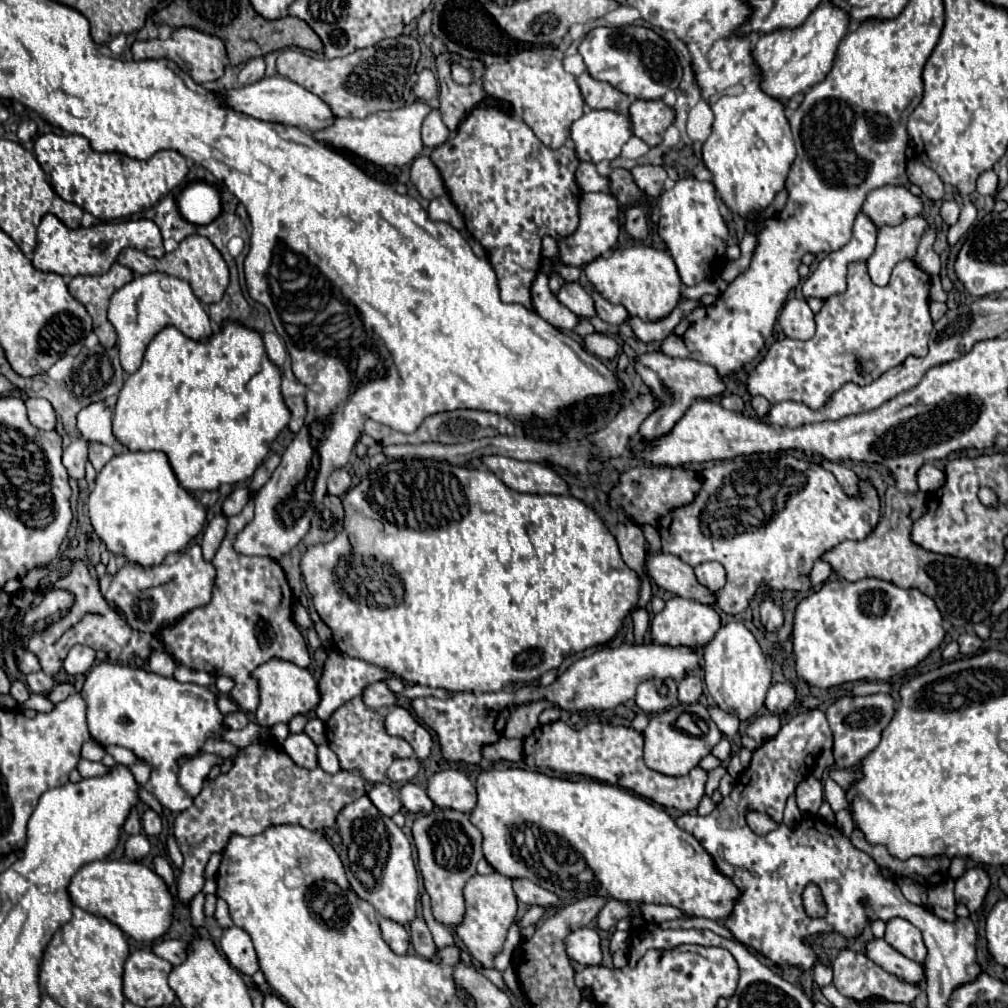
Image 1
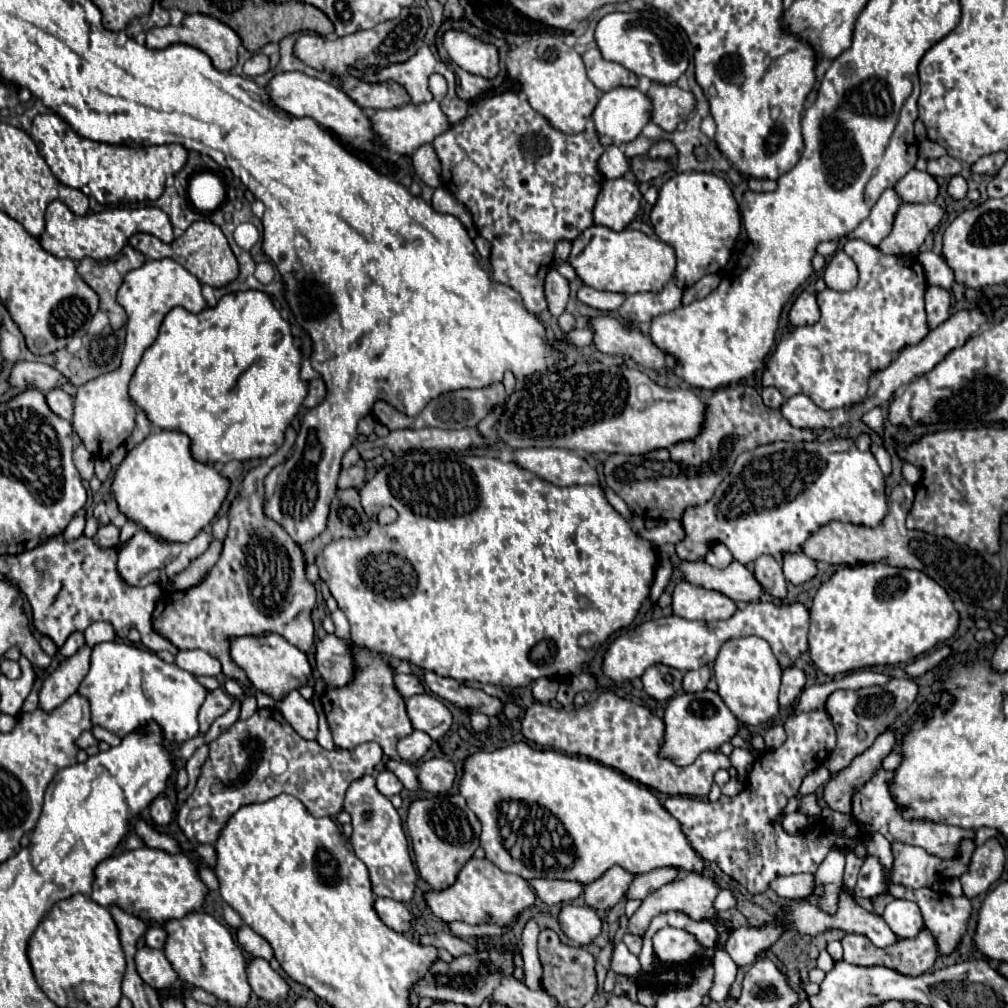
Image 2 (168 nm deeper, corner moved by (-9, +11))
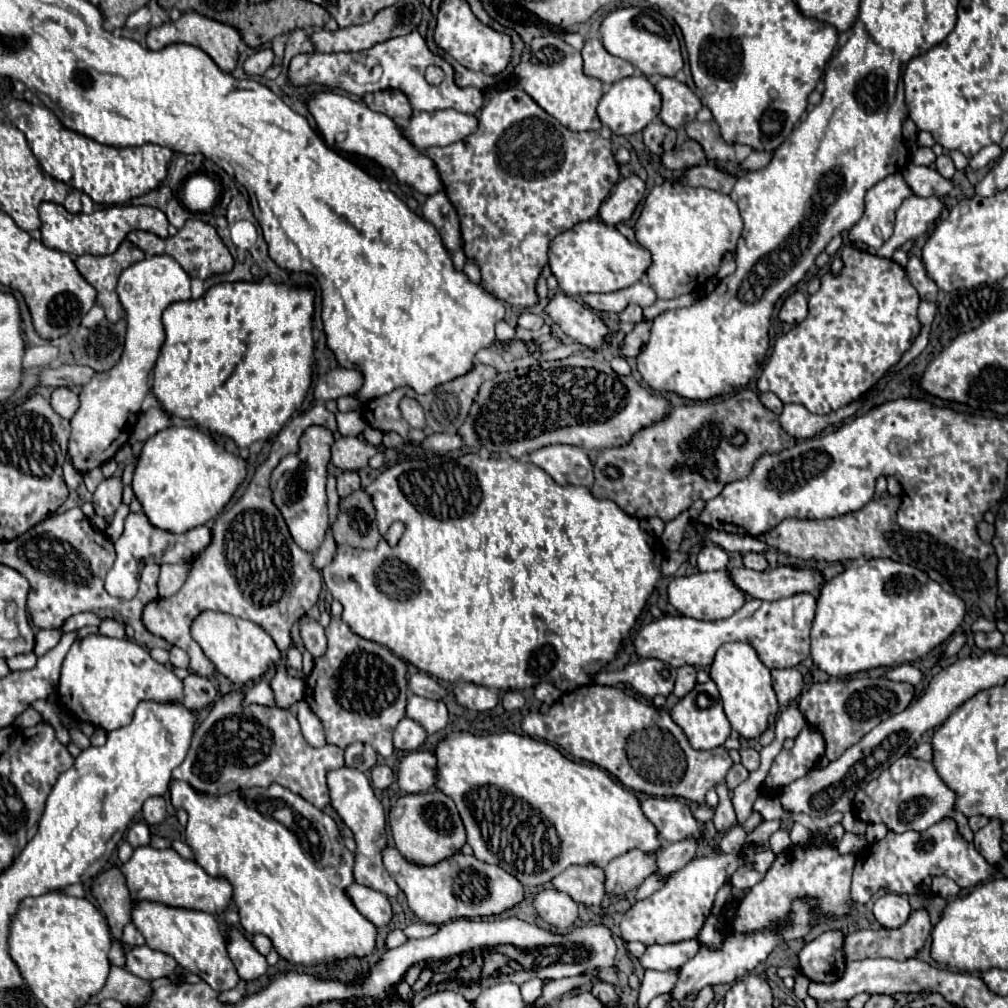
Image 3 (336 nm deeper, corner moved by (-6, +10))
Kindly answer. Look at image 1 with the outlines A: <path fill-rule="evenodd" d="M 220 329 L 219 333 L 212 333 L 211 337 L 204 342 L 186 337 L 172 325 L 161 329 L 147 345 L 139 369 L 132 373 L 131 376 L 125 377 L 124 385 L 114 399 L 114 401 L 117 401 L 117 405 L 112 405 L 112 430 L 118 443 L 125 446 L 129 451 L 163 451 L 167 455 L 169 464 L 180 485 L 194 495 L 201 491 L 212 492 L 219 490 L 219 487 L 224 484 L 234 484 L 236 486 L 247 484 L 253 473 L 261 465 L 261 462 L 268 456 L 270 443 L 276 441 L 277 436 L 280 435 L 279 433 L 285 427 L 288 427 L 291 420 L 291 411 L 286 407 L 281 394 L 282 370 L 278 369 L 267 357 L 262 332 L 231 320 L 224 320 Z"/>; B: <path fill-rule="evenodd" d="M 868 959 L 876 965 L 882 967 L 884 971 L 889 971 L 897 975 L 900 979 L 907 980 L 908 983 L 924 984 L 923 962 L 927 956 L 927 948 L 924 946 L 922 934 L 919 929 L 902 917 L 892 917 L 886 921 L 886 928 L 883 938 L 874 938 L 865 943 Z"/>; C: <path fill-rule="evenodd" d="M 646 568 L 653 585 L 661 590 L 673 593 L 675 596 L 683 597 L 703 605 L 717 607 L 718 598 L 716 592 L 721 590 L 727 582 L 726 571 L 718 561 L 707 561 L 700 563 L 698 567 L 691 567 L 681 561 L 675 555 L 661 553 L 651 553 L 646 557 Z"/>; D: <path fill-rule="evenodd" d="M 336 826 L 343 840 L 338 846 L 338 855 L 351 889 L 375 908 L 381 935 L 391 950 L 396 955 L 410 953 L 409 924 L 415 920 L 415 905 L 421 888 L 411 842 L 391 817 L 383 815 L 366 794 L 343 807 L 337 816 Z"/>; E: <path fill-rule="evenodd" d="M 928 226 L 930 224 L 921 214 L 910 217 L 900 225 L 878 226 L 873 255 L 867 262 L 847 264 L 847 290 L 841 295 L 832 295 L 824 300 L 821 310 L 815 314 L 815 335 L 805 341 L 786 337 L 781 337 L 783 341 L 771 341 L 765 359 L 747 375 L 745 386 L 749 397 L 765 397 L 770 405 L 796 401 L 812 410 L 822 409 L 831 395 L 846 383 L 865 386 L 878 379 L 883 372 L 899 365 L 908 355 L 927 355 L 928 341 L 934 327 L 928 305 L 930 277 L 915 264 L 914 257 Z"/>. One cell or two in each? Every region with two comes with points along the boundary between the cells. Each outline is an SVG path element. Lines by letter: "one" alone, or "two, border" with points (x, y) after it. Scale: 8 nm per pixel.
A: one
B: two, border (881, 938), (900, 953), (922, 963)
C: two, border (694, 568), (693, 572), (696, 578), (702, 584), (716, 591)
D: two, border (378, 916), (391, 918), (408, 927)
E: two, border (913, 260), (901, 260), (891, 270), (884, 285), (876, 284), (868, 276), (866, 262)

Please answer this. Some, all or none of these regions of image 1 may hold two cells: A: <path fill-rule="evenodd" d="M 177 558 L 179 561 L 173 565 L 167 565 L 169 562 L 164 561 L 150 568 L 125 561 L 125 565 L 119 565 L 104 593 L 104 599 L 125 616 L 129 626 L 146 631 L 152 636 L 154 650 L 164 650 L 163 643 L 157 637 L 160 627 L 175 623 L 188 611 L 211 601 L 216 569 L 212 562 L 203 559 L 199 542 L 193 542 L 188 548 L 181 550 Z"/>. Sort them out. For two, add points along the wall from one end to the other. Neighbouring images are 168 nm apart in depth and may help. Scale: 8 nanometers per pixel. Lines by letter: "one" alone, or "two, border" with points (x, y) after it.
A: one

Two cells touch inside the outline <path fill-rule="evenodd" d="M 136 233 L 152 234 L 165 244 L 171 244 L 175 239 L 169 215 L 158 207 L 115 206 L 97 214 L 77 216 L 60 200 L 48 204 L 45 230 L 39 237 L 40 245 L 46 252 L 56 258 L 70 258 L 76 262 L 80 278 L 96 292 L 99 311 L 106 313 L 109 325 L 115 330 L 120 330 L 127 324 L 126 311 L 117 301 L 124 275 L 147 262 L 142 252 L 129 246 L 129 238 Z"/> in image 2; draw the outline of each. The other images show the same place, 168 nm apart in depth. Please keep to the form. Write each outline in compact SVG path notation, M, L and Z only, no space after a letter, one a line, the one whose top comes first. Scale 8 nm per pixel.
M54 200L47 206L45 230L39 237L39 242L46 252L56 258L70 258L75 262L83 258L106 260L120 253L123 246L129 243L129 238L136 233L152 234L165 244L171 244L175 239L169 215L158 207L115 206L97 214L77 216L65 203Z
M126 243L114 258L83 258L76 262L80 278L96 292L99 297L99 311L106 313L109 325L115 330L120 330L127 324L126 311L117 301L118 289L124 275L140 268L146 262L146 256L130 247L129 243Z

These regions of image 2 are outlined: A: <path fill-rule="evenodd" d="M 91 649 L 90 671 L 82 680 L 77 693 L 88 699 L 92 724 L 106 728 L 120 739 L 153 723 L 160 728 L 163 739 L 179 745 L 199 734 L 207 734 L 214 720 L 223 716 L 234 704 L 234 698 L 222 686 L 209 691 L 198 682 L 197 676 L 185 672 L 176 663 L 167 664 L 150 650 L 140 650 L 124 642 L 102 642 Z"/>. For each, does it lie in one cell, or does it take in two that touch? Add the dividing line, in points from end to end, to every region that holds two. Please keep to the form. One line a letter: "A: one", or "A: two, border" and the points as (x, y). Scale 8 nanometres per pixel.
A: two, border (209, 691), (204, 696), (204, 701), (196, 715), (199, 733)

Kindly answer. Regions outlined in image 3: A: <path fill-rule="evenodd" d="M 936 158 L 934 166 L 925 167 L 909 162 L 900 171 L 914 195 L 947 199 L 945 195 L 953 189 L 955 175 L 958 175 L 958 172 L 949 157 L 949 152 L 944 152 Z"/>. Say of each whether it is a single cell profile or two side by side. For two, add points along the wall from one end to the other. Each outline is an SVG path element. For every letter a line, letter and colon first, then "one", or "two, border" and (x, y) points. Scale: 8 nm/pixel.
A: two, border (933, 167), (946, 178), (954, 179)

